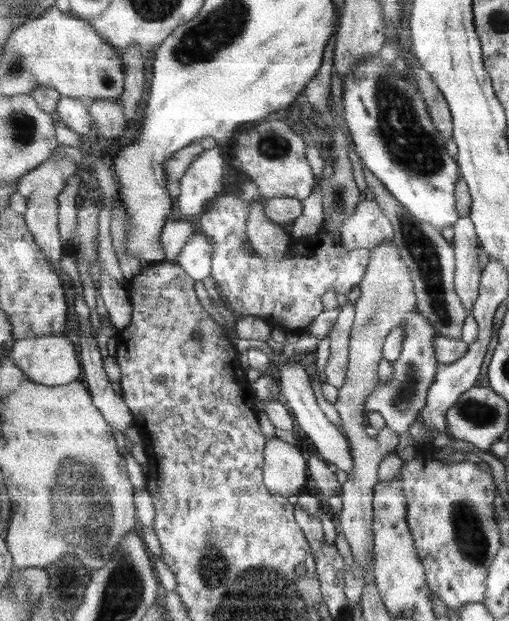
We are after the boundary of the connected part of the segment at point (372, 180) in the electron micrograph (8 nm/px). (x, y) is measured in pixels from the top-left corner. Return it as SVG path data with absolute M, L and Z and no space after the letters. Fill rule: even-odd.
M368 167L364 168L364 174L368 186L376 192L374 199L378 201L395 228L393 242L400 249L403 261L411 270L417 294L417 311L430 320L430 325L438 331L438 335L454 338L454 340L462 338L468 312L455 289L457 258L454 244L448 242L440 234L440 229L433 224L416 218Z

